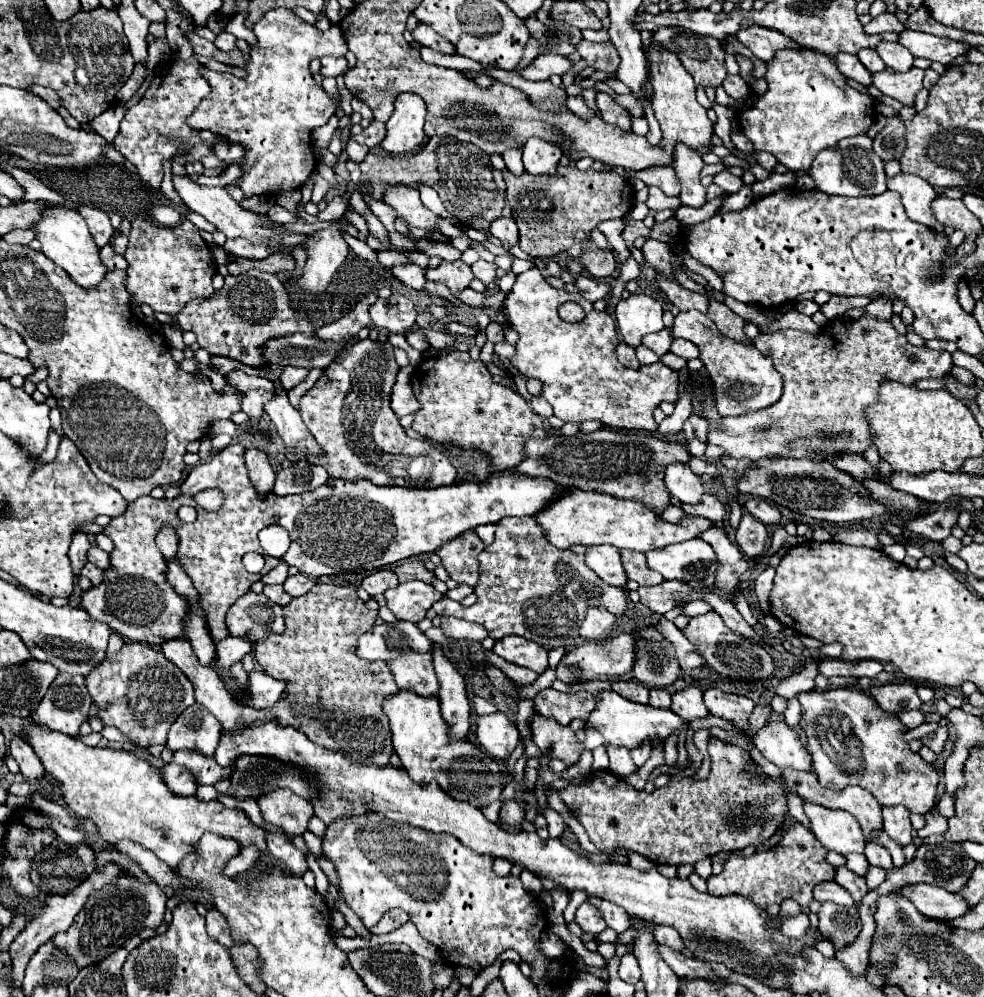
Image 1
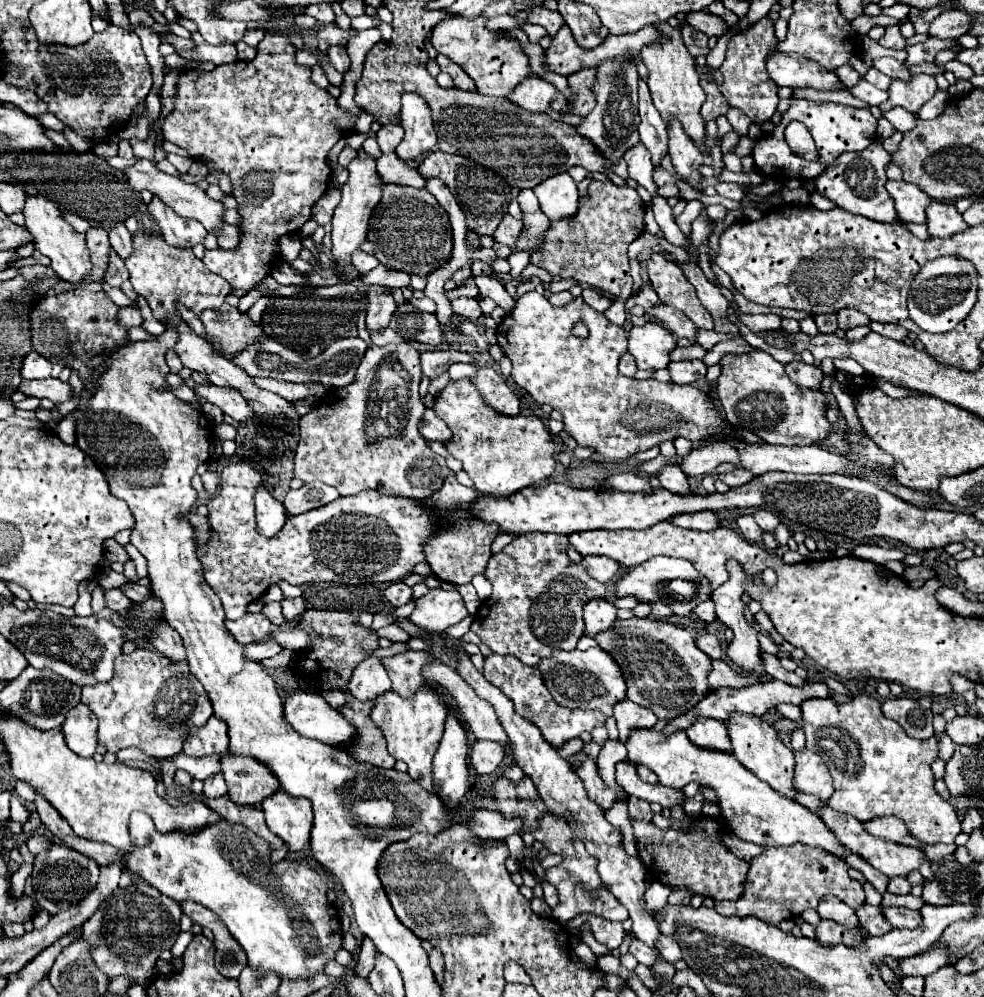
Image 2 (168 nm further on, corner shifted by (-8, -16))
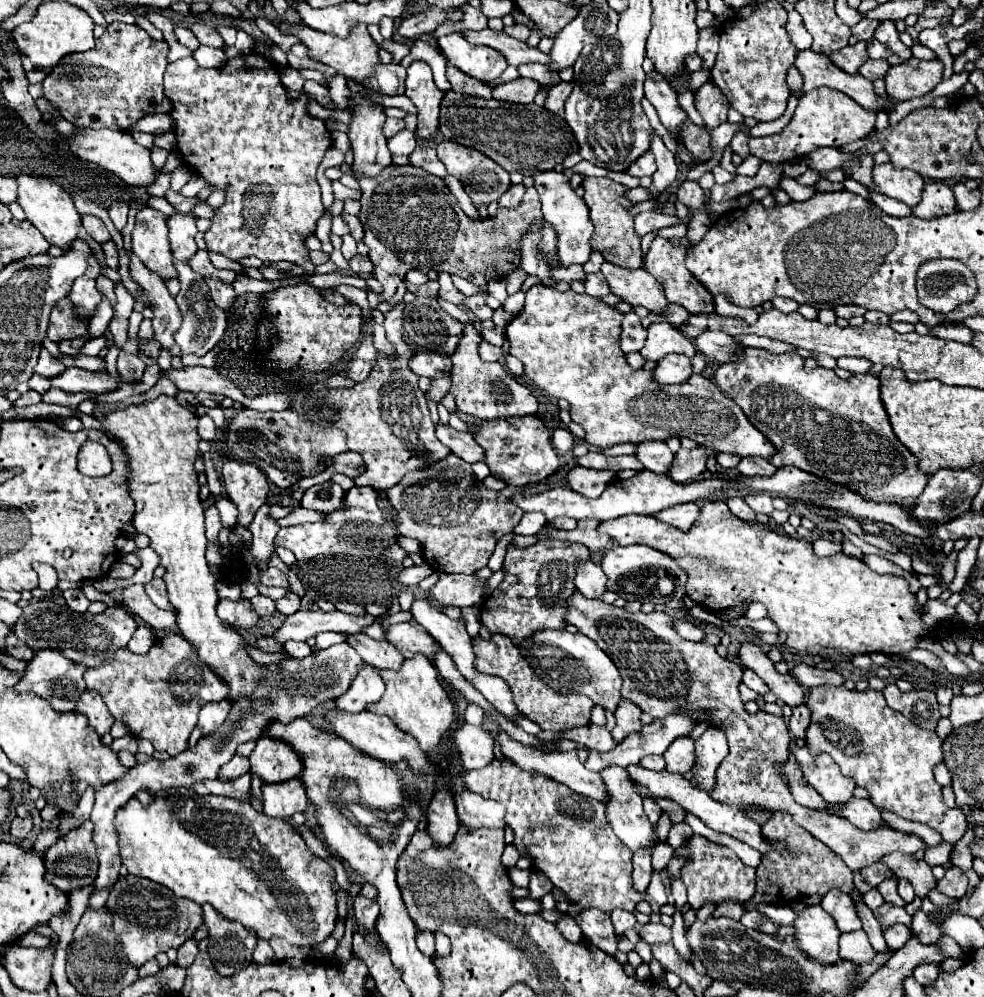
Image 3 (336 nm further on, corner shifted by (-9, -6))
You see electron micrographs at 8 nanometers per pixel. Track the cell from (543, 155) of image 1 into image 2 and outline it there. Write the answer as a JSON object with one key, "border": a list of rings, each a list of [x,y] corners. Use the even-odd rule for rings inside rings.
{"border":[[[560,172],[534,188],[542,212],[550,220],[568,218],[578,210],[578,190],[568,172]]]}

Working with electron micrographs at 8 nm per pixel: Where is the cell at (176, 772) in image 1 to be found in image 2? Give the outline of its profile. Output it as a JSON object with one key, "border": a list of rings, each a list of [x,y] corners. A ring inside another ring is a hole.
{"border":[[[214,774],[214,776],[206,778],[202,792],[204,792],[206,798],[220,798],[220,796],[224,796],[226,794],[226,782],[224,782],[224,778],[220,774]]]}

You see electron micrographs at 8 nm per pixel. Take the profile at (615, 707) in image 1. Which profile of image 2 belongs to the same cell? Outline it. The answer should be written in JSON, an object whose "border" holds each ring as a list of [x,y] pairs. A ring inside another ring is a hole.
{"border":[[[638,728],[630,732],[626,740],[628,760],[636,766],[650,768],[660,784],[682,790],[686,784],[696,782],[702,788],[712,788],[718,796],[718,806],[728,824],[728,830],[742,840],[764,844],[764,846],[784,846],[784,844],[810,844],[816,848],[826,848],[830,854],[842,858],[850,868],[856,868],[864,874],[864,878],[878,888],[880,894],[886,892],[888,878],[882,876],[876,868],[870,868],[866,860],[854,856],[854,852],[846,850],[844,844],[822,824],[822,818],[812,810],[800,806],[796,800],[786,800],[786,796],[778,796],[764,780],[758,780],[754,772],[744,768],[732,752],[710,752],[708,748],[698,748],[690,744],[686,732],[674,732],[674,736],[666,736],[664,732],[656,732],[654,728]]]}

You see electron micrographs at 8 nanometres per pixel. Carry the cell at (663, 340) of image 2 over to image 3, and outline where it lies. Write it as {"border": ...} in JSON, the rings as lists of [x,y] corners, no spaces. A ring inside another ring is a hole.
{"border":[[[661,322],[661,324],[651,324],[647,328],[649,336],[645,342],[645,348],[641,348],[641,356],[645,360],[653,360],[657,362],[659,358],[663,358],[663,354],[685,354],[687,358],[693,358],[697,354],[695,344],[683,334],[679,332],[675,326]]]}

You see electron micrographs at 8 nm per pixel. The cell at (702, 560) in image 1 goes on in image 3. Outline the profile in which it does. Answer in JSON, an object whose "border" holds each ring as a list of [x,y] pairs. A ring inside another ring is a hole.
{"border":[[[635,544],[635,546],[613,546],[603,552],[601,568],[607,574],[607,590],[615,592],[625,600],[639,600],[641,604],[667,604],[673,598],[685,596],[687,574],[679,570],[677,562],[655,548]]]}

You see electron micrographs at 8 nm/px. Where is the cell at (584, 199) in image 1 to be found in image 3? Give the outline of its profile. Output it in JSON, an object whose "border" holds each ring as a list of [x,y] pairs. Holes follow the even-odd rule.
{"border":[[[585,178],[583,188],[585,188],[583,198],[591,210],[591,222],[595,224],[591,248],[599,250],[603,254],[603,258],[611,264],[617,264],[621,268],[641,268],[641,264],[643,264],[641,238],[635,232],[633,218],[627,214],[629,200],[623,198],[625,186],[609,180],[609,178]]]}

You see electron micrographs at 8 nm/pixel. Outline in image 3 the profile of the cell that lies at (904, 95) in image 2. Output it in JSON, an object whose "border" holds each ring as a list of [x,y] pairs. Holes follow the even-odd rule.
{"border":[[[909,58],[903,64],[891,66],[885,74],[887,94],[897,100],[927,96],[939,82],[943,74],[941,60],[919,60]]]}

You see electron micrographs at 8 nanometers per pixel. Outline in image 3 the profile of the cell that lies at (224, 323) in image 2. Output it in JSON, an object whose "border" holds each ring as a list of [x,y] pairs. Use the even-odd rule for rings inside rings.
{"border":[[[207,278],[205,280],[209,290],[211,290],[211,296],[215,300],[215,304],[221,308],[221,310],[229,310],[231,304],[235,302],[235,292],[233,292],[233,286],[231,284],[223,284],[223,280],[219,278]]]}

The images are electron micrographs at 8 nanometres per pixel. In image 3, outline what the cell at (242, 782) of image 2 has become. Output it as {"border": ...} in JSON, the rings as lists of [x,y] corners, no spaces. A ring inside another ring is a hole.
{"border":[[[259,738],[257,748],[249,756],[251,774],[263,776],[263,782],[285,782],[295,778],[303,770],[303,762],[287,742],[279,742],[275,738]]]}

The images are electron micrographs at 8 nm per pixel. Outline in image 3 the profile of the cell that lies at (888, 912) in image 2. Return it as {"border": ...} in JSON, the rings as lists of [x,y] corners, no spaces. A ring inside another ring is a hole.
{"border":[[[883,904],[881,908],[877,908],[875,912],[875,918],[879,920],[879,924],[881,924],[881,930],[887,930],[887,926],[893,926],[893,924],[897,924],[897,922],[901,922],[901,924],[911,924],[911,916],[905,912],[905,908],[899,908],[899,906],[891,906],[891,904]]]}

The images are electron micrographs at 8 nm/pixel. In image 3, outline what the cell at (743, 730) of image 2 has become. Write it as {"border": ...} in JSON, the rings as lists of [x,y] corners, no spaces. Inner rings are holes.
{"border":[[[793,754],[789,756],[787,764],[783,766],[783,774],[785,774],[787,780],[789,780],[789,788],[791,788],[793,798],[795,798],[801,806],[811,808],[811,810],[825,810],[825,808],[827,808],[827,802],[805,782],[803,772],[799,770],[799,764],[795,762]]]}

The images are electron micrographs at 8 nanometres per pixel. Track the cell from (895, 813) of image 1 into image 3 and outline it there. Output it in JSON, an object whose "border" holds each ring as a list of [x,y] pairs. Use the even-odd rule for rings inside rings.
{"border":[[[851,796],[847,802],[839,804],[839,816],[847,818],[853,826],[857,826],[861,830],[873,830],[879,824],[883,824],[877,806],[871,800],[863,800],[863,798],[855,798],[855,796]]]}

